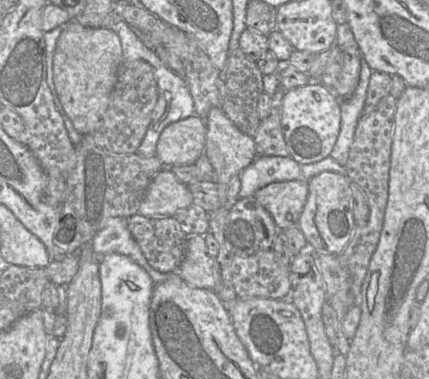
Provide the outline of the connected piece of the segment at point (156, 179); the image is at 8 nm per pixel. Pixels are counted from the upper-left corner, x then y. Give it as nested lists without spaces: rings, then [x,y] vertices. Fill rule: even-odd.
[[[163,167],[151,180],[139,206],[143,216],[172,216],[193,205],[186,183],[178,180],[170,167]]]

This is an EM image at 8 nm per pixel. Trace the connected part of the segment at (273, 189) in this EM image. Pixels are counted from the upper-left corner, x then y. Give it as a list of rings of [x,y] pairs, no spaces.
[[[304,178],[270,183],[254,194],[257,201],[271,214],[278,229],[298,226],[299,217],[309,194]]]

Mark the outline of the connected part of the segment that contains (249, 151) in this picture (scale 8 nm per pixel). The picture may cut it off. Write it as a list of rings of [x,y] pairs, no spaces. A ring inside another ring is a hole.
[[[218,106],[213,107],[209,111],[204,121],[207,128],[204,153],[207,158],[209,158],[217,173],[217,182],[228,185],[234,176],[240,175],[242,171],[257,157],[254,138],[241,132]]]

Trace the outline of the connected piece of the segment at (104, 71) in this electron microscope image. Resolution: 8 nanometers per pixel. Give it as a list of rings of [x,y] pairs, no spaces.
[[[75,20],[65,25],[54,54],[53,79],[65,113],[82,136],[101,126],[122,61],[121,41],[114,30],[85,27]]]

